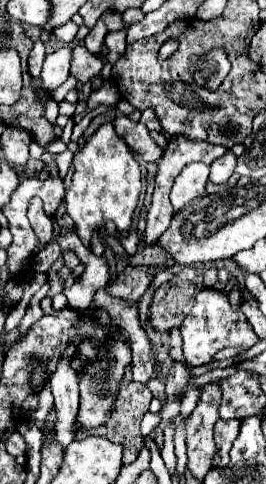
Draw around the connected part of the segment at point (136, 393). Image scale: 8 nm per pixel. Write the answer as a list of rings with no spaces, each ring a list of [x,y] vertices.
[[[128,383],[116,397],[116,409],[112,411],[112,417],[108,417],[108,421],[100,429],[80,429],[76,439],[104,435],[124,447],[124,465],[132,463],[142,449],[140,421],[142,415],[149,410],[152,398],[152,393],[146,385]]]

